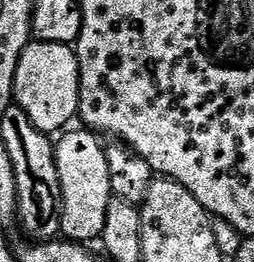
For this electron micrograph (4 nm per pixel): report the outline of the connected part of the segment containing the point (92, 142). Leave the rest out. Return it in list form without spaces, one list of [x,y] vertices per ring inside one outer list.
[[[79,129],[73,134],[65,133],[65,138],[55,143],[64,193],[64,218],[60,228],[65,239],[88,244],[91,238],[99,239],[104,233],[114,201],[114,183],[105,143],[100,143],[101,139],[91,129]]]

